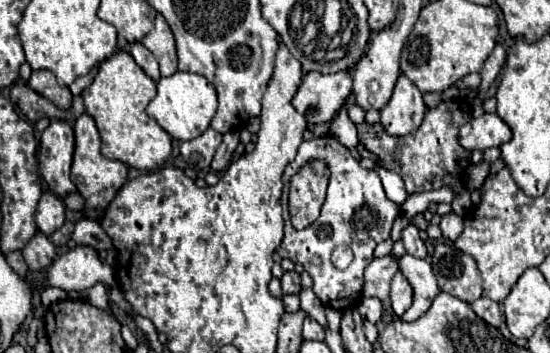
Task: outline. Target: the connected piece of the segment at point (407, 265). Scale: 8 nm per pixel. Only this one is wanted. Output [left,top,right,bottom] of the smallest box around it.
[398,254,440,322]

